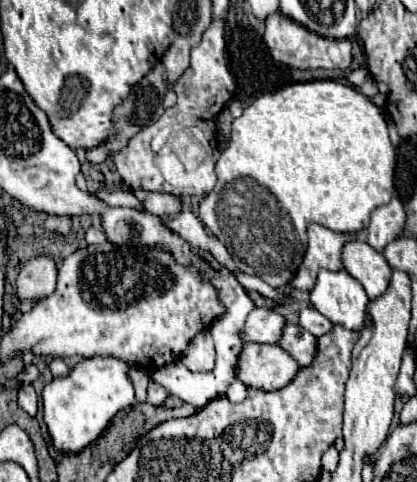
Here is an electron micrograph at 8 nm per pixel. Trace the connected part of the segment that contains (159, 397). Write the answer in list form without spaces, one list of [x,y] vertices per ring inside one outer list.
[[[152,381],[152,383],[148,385],[148,399],[146,399],[146,401],[148,401],[150,405],[164,405],[164,401],[168,399],[168,395],[170,395],[170,393],[166,393],[166,389],[162,389],[162,385],[158,385],[158,383]]]

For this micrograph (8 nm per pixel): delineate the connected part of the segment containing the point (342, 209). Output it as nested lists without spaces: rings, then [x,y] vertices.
[[[314,80],[306,81],[306,83],[292,83],[280,91],[273,91],[260,95],[252,105],[248,105],[244,109],[244,113],[234,119],[232,123],[232,135],[230,135],[230,145],[222,151],[218,163],[216,163],[216,173],[218,173],[218,183],[216,187],[204,195],[198,215],[202,219],[202,223],[206,225],[208,231],[212,231],[232,253],[236,267],[242,273],[248,275],[256,275],[262,281],[266,281],[272,287],[280,287],[286,285],[292,275],[296,273],[294,269],[298,269],[302,255],[306,251],[306,227],[308,223],[320,223],[336,233],[360,233],[368,227],[370,223],[370,215],[376,207],[386,205],[394,193],[394,168],[396,163],[395,147],[390,143],[388,137],[388,127],[386,127],[386,119],[382,115],[382,111],[366,97],[362,95],[358,89],[350,87],[350,85],[342,85],[336,81],[330,80]]]

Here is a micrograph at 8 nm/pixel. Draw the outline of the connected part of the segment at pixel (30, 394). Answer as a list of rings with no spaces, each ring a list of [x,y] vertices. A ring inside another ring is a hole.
[[[22,385],[20,391],[18,391],[18,405],[30,413],[30,417],[36,417],[36,411],[38,411],[38,397],[36,397],[36,391],[32,385]]]

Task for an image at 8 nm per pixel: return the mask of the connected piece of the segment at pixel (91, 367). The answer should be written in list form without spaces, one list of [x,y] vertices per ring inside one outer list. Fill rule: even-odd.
[[[88,357],[82,359],[76,367],[70,369],[64,377],[52,377],[50,383],[44,385],[42,403],[44,403],[44,421],[48,425],[48,433],[52,437],[52,445],[62,453],[78,453],[86,445],[90,445],[110,419],[134,405],[134,387],[130,381],[130,363],[118,357]]]

